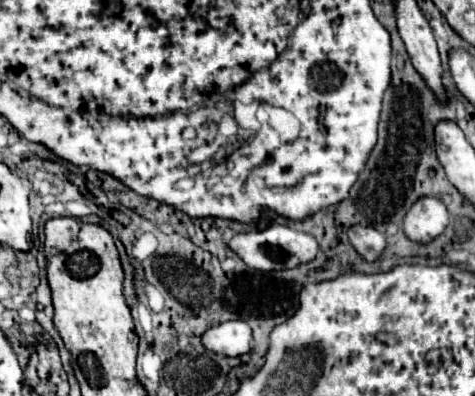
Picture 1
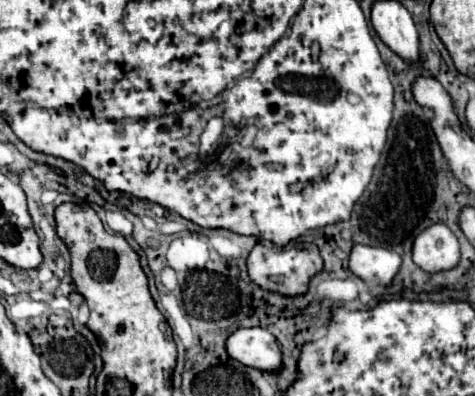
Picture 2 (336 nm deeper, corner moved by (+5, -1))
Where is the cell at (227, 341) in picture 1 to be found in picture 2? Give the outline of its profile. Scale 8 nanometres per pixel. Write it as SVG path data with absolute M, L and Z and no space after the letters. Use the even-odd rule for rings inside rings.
M240 327L226 339L226 351L246 367L276 371L282 361L280 345L262 327Z

